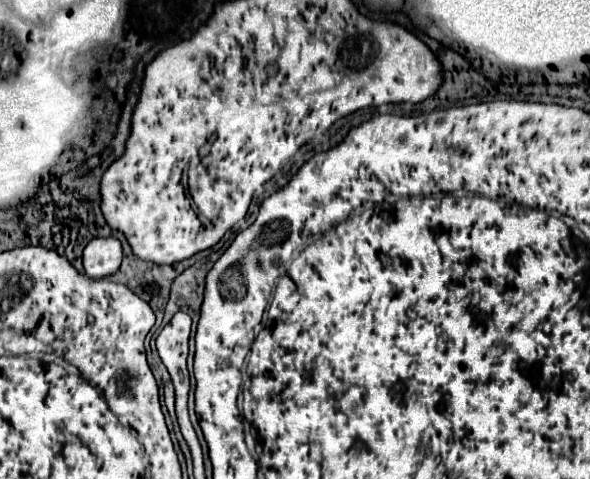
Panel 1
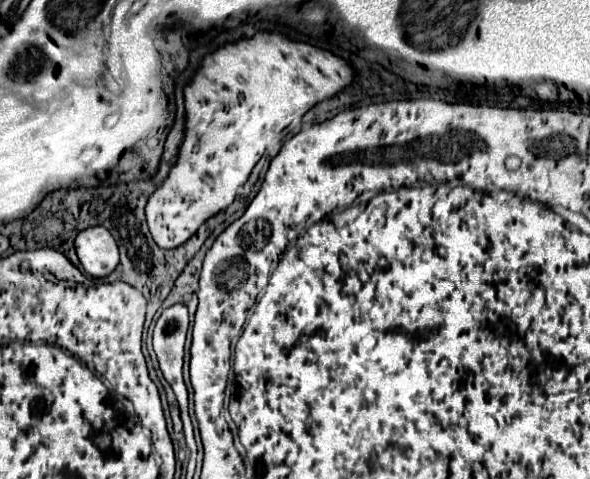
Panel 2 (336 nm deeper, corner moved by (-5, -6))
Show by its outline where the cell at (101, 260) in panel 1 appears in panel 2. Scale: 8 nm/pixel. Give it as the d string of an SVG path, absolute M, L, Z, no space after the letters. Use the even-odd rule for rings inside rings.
M103 226L87 228L75 238L75 248L81 266L93 278L109 276L119 264L119 248L111 232Z

